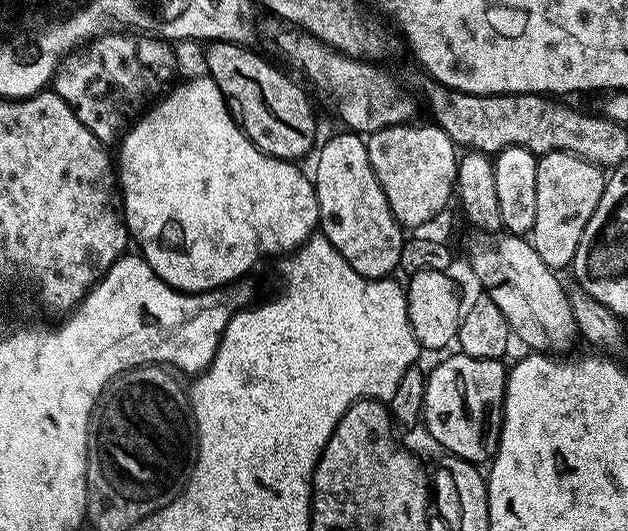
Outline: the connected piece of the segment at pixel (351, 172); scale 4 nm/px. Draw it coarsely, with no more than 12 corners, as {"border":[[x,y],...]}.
{"border":[[366,140],[320,144],[318,232],[362,277],[399,269],[405,230]]}

